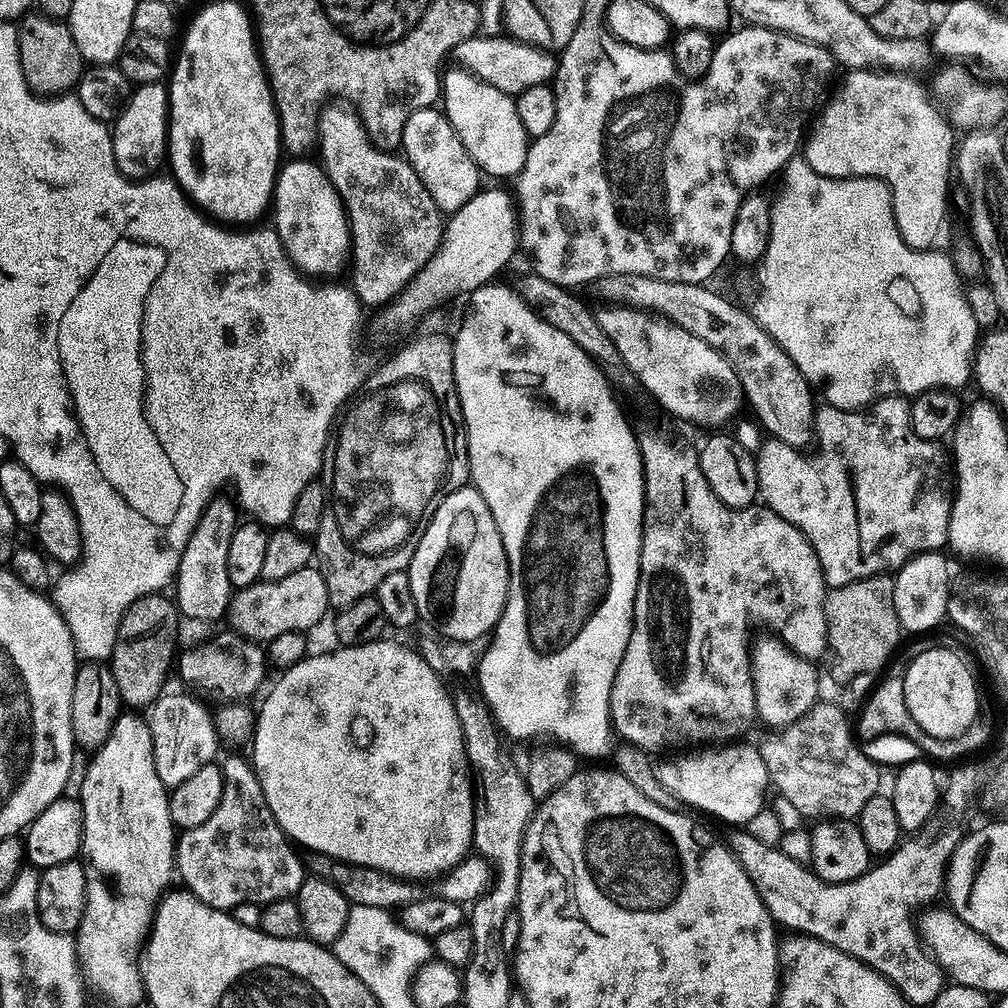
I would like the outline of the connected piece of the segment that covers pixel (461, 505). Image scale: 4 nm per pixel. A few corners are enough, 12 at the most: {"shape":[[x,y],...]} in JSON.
{"shape":[[475,486],[438,505],[406,571],[417,617],[483,641],[508,559]]}

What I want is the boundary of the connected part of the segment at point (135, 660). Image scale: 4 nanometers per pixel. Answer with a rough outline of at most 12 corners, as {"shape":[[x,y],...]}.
{"shape":[[157,594],[118,626],[110,667],[121,701],[165,691],[181,615]]}

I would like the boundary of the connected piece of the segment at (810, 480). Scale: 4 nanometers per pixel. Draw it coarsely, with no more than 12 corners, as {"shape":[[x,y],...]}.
{"shape":[[894,395],[765,439],[758,496],[829,589],[943,549],[950,460]]}

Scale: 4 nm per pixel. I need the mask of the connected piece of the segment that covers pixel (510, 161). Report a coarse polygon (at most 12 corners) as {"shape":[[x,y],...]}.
{"shape":[[452,66],[442,111],[481,173],[519,176],[513,97]]}

